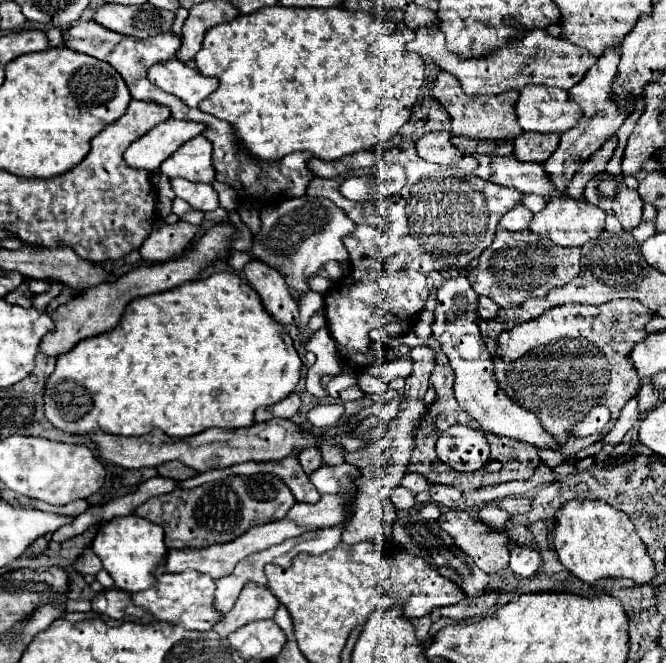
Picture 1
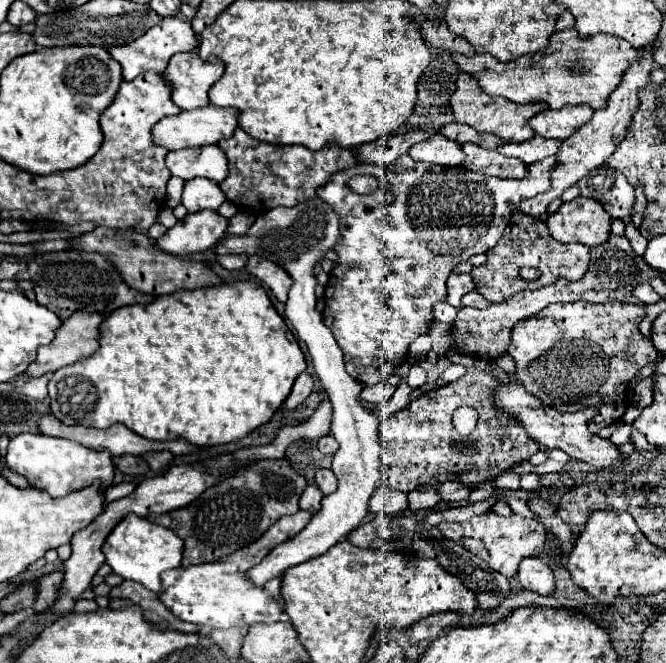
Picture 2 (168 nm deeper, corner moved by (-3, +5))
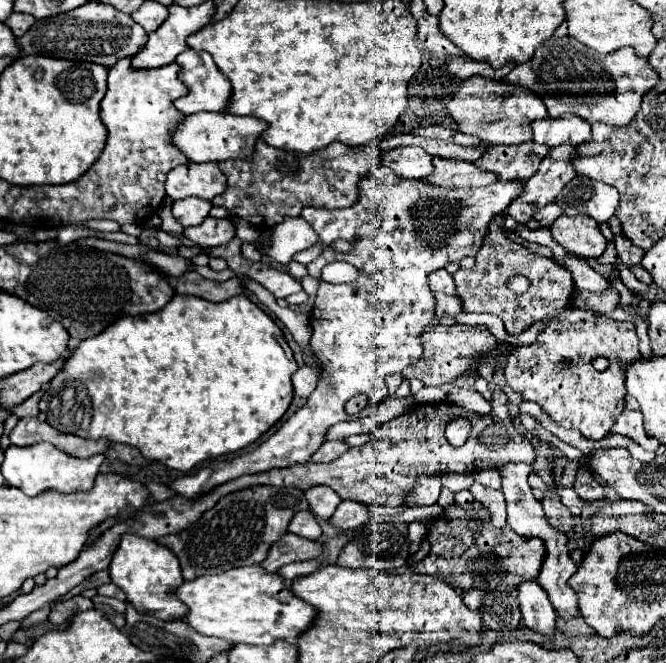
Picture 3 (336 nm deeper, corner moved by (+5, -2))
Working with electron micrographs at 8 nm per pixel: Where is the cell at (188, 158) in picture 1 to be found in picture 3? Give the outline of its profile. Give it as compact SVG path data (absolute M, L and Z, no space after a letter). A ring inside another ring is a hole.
M189 163L175 167L165 181L167 195L171 199L199 197L211 201L225 191L225 175L215 163Z

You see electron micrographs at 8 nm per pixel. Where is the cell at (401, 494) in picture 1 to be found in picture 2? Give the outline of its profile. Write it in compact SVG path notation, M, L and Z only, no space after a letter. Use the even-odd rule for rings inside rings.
M381 486L369 502L371 512L377 512L377 514L397 514L407 510L407 506L409 506L407 494L391 490L389 486Z

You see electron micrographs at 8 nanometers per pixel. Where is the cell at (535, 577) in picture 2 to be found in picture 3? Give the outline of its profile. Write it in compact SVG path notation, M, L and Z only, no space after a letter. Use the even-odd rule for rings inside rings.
M537 581L521 583L517 595L523 613L523 627L541 633L547 639L553 639L553 633L557 631L555 611L541 585Z

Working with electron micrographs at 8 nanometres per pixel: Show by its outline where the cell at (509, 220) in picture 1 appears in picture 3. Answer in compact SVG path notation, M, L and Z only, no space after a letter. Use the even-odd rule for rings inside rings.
M553 147L541 161L537 173L526 181L521 195L509 203L507 213L521 223L527 223L531 215L541 207L553 203L561 189L575 177L573 171L575 147Z

